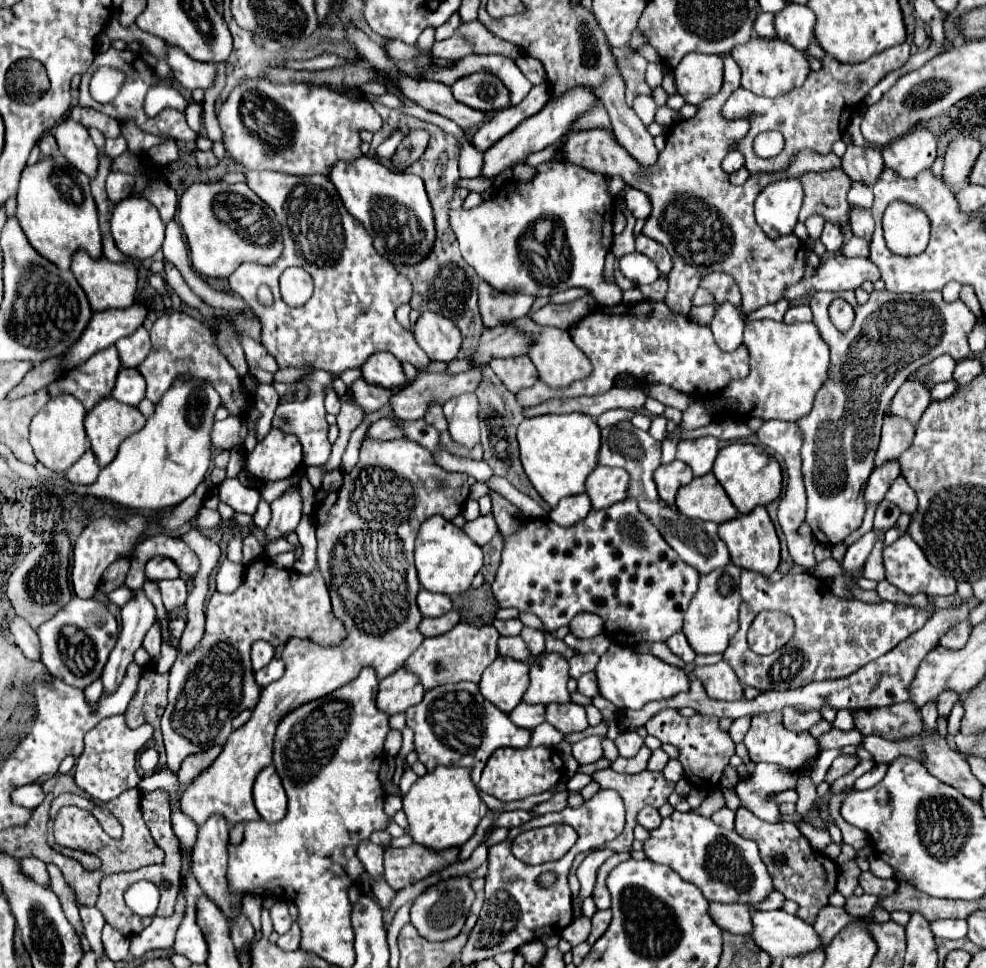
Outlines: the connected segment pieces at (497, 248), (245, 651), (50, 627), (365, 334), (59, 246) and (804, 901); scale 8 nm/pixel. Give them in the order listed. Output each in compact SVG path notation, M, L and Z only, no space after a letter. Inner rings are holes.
M546 161L536 169L532 181L510 181L500 185L492 199L474 209L452 209L450 223L458 237L462 257L482 281L506 295L552 297L568 287L586 287L592 291L600 307L616 307L622 303L622 291L602 279L604 257L612 247L612 195L604 175L578 167L570 161Z
M262 555L244 569L244 581L230 593L218 593L208 599L204 639L194 655L180 655L170 669L168 707L162 715L162 733L168 753L168 769L178 775L188 755L206 751L224 743L230 735L230 723L246 709L254 709L262 687L254 681L250 667L250 647L254 641L268 641L274 647L290 637L308 637L320 645L334 645L344 639L344 627L332 615L330 595L318 571L302 575L292 569L274 567L272 559Z
M74 597L64 611L58 611L58 615L40 625L38 637L42 643L42 663L50 675L76 689L86 689L102 675L104 663L118 641L118 623L104 603Z
M248 171L244 173L248 179L248 187L276 213L282 225L282 239L284 239L284 251L272 265L258 265L258 263L242 263L230 277L230 289L238 293L248 307L260 315L260 321L264 323L262 331L262 345L268 349L268 353L276 359L278 367L294 367L294 369L308 369L312 367L328 371L330 375L338 377L346 369L356 369L368 359L372 353L378 351L390 351L400 363L412 363L418 371L426 371L430 365L428 355L416 345L414 335L404 329L396 319L394 311L398 305L408 303L412 295L410 281L402 277L392 263L388 263L376 249L372 247L372 237L364 231L364 227L352 219L352 215L346 211L334 183L326 175L308 175L308 177L294 177L294 175L280 175L274 171ZM286 267L304 267L310 277L314 279L314 297L302 307L288 307L280 299L278 289L278 277ZM268 285L274 303L272 305L260 305L258 303L258 287Z
M56 153L22 171L16 219L30 245L60 269L70 269L70 255L78 247L96 259L102 257L98 211L90 193L90 179L70 165L64 155Z
M744 807L736 811L736 833L740 837L756 841L760 849L760 857L764 859L776 883L776 891L780 891L782 895L786 895L786 899L792 899L800 905L798 909L800 919L814 923L818 911L828 903L828 895L836 889L836 879L838 879L836 863L824 853L814 851L808 839L800 833L800 829L794 823L768 823L758 819L754 813L750 813Z

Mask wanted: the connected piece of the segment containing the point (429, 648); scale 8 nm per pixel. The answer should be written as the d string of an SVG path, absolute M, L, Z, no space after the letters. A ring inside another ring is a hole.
M458 623L454 629L450 629L444 635L426 637L404 665L420 677L426 689L446 683L460 683L460 681L478 683L482 671L498 657L498 639L500 633L496 631L494 625L474 627L468 623Z

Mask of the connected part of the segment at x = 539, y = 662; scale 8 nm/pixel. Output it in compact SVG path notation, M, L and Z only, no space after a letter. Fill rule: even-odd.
M542 653L536 657L536 663L530 665L530 685L524 693L524 703L568 703L570 693L566 683L568 659L560 653Z

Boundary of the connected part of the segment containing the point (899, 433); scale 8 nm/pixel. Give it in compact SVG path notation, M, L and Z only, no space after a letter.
M884 417L882 439L880 439L880 447L876 451L874 469L892 459L898 459L900 453L904 453L906 447L912 443L912 435L914 435L914 425L910 425L906 419Z

